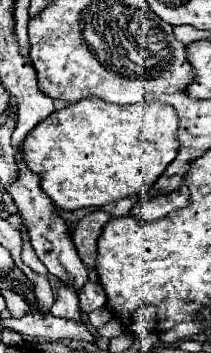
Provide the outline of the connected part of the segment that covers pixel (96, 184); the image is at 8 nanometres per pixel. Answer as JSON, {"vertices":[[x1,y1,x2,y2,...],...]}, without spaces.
{"vertices":[[83,98,47,116,27,140,21,158,41,178,43,192,61,210,103,208,109,202,149,190,179,150,177,114,167,104,111,104]]}

